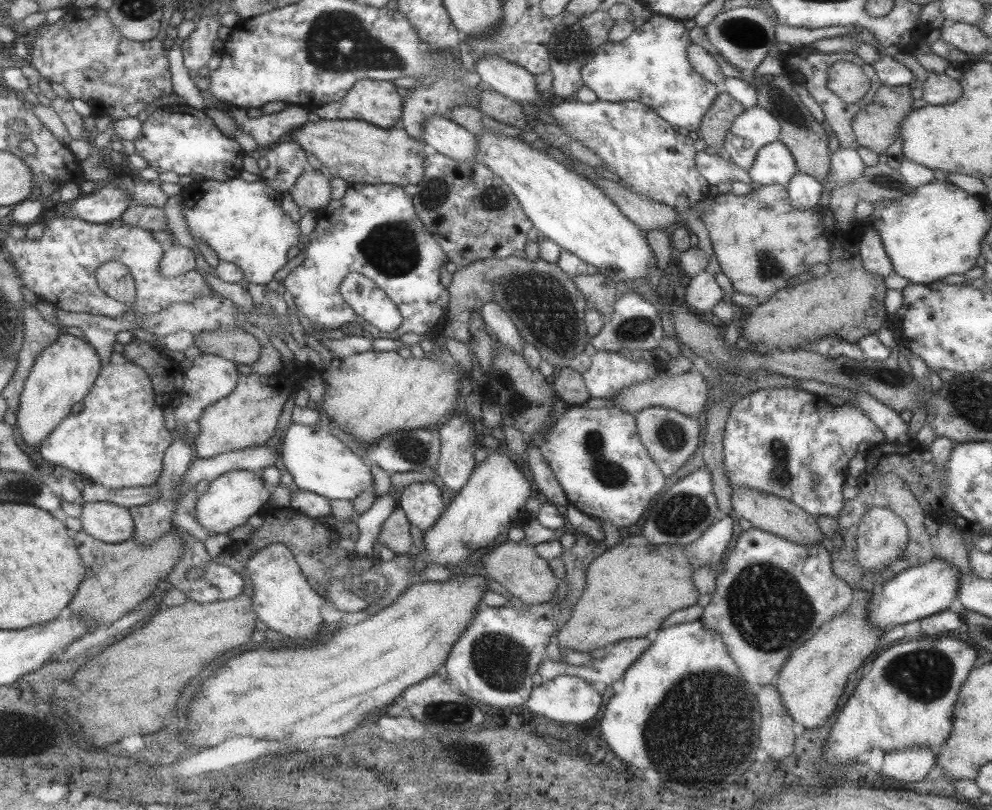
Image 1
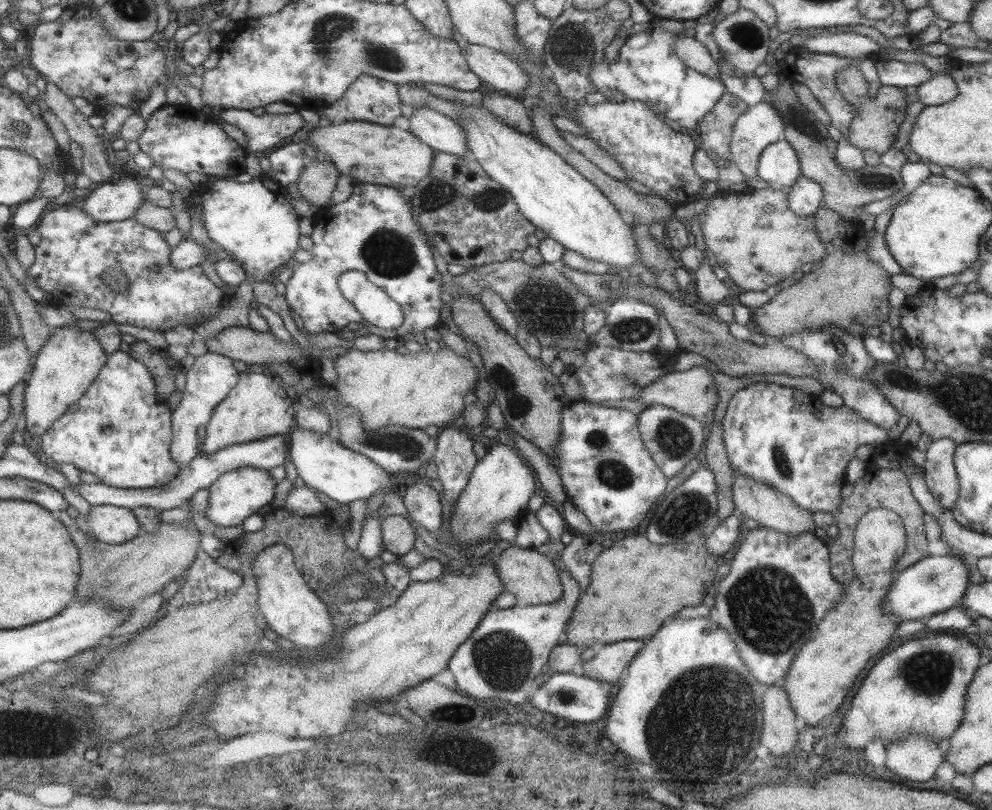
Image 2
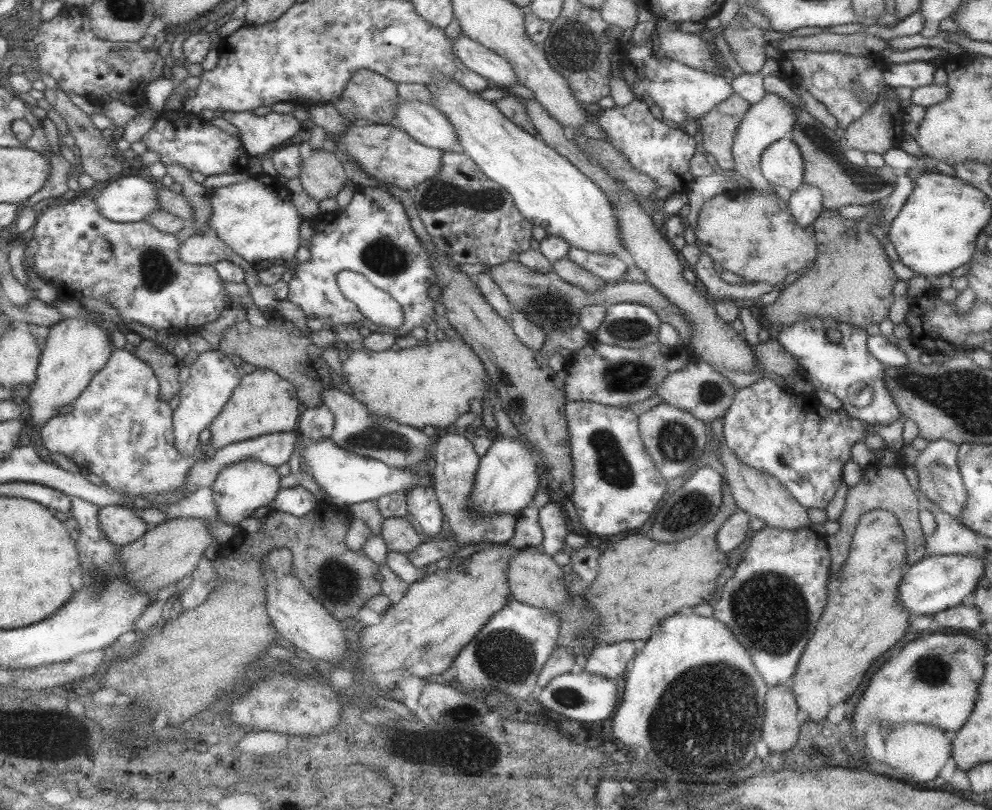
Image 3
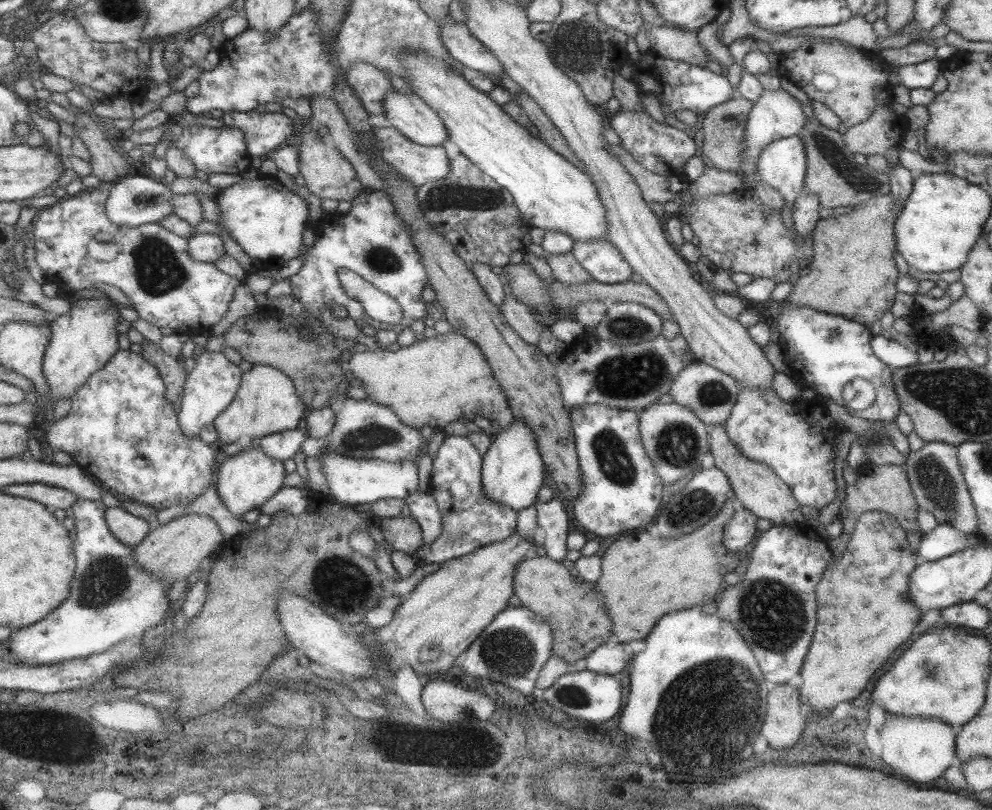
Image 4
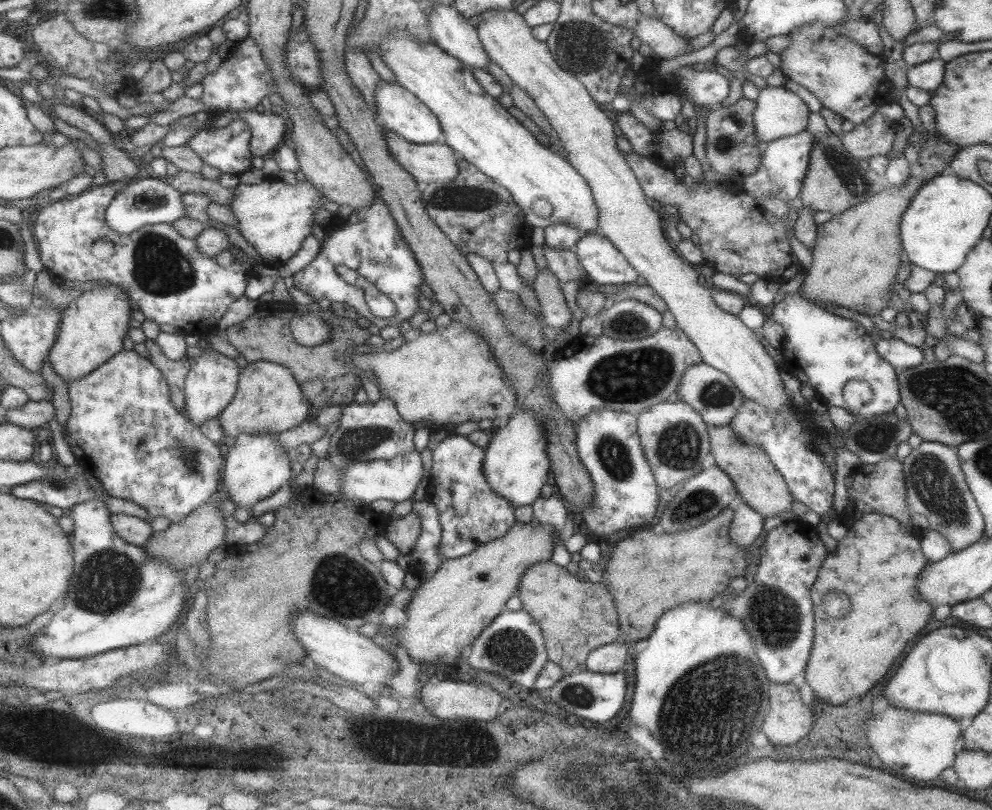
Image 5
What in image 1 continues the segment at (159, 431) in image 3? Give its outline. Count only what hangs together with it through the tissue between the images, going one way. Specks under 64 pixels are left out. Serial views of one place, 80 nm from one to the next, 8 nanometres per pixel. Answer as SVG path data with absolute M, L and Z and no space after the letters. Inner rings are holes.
M113 351L109 363L100 369L89 392L83 397L83 409L76 414L69 413L59 422L51 434L41 441L39 454L56 470L67 468L109 490L153 485L162 469L164 450L173 440L171 432L165 428L163 409L154 401L152 384L145 371L129 362L122 353Z

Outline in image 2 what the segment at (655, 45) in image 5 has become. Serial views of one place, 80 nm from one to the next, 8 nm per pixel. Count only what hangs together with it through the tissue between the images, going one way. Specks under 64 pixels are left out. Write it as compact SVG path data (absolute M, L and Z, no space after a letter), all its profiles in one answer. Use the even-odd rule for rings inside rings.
M680 35L674 44L674 53L689 67L709 78L719 78L719 69L705 45L693 36Z

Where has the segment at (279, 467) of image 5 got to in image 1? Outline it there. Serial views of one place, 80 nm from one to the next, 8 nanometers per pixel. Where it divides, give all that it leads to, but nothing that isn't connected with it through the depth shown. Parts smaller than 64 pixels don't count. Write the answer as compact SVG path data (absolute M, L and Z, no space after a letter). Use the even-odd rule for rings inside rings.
M235 468L222 472L209 483L207 489L197 495L193 516L203 528L214 534L227 533L246 524L247 518L261 508L270 494L271 488L263 483L257 472Z

